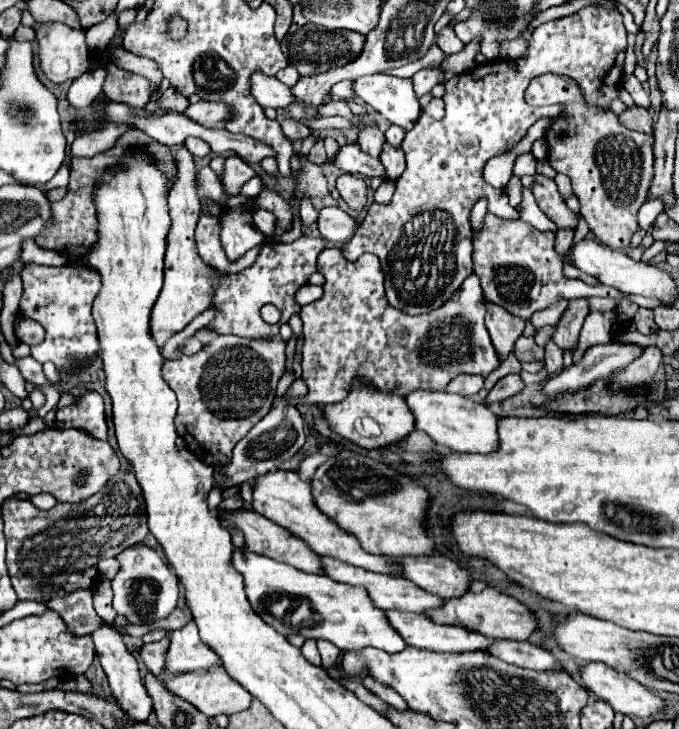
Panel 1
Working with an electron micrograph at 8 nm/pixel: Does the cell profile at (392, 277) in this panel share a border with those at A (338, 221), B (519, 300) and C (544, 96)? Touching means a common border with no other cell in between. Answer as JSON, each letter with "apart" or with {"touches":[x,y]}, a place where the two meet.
{"A":{"touches":[352,236]},"B":{"touches":[471,252]},"C":{"touches":[559,103]}}

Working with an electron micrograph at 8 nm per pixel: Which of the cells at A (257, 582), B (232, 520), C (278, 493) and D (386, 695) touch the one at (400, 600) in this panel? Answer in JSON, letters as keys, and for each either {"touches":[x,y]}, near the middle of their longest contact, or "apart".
{"A":{"touches":[357,586]},"B":{"touches":[321,564]},"C":{"touches":[359,566]},"D":"apart"}

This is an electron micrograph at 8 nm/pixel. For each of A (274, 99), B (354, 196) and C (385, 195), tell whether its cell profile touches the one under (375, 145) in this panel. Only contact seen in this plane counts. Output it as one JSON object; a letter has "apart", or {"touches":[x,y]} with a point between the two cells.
{"A":"apart","B":"apart","C":"apart"}

